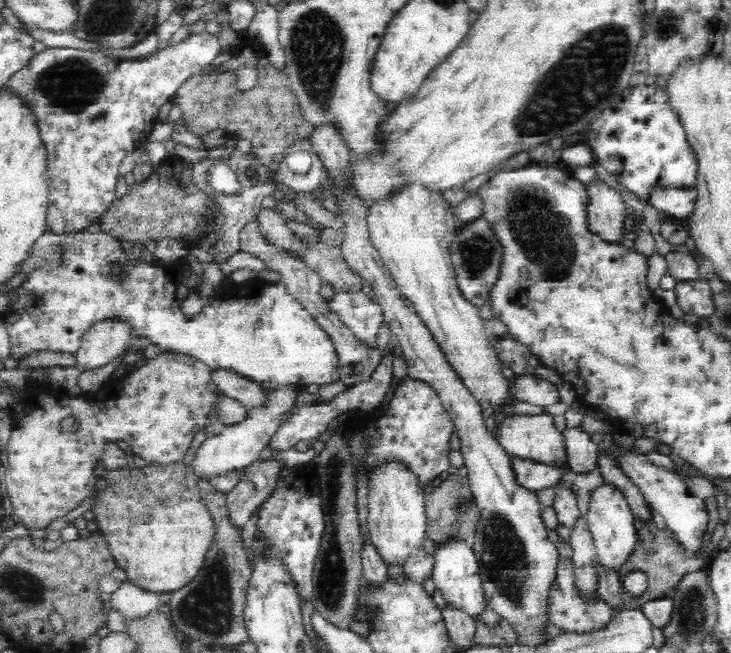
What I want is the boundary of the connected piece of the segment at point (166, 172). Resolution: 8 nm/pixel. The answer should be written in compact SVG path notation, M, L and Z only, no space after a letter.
M167 156L164 162L153 169L148 178L139 185L135 183L128 188L128 192L114 202L104 211L98 224L101 230L122 240L129 248L139 251L150 241L157 242L163 237L196 238L198 220L206 212L208 195L193 182L193 164L185 162L179 156Z

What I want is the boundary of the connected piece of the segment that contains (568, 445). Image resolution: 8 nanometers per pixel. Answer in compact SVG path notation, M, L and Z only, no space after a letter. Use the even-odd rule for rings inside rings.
M580 426L567 427L562 434L568 468L576 474L586 474L596 469L600 451L598 446L593 444L591 436L580 429Z

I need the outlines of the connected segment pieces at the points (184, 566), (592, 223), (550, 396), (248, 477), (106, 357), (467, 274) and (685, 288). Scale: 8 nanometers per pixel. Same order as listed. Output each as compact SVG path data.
M178 460L178 462L168 462L168 464L146 462L144 468L134 467L132 470L128 470L126 466L120 468L120 470L105 470L102 478L104 478L106 484L104 484L104 490L101 489L100 494L96 496L96 504L94 504L94 508L92 508L91 511L94 513L94 521L98 524L99 529L97 532L100 532L102 537L104 537L104 541L108 543L110 556L116 560L117 567L122 568L122 570L126 572L127 580L141 589L155 593L174 592L174 590L178 590L178 588L182 588L189 582L192 582L196 574L200 572L202 564L204 564L204 558L208 552L208 548L210 548L210 544L212 544L212 538L214 538L215 534L215 525L211 513L205 506L205 502L198 488L200 478L194 472L192 465L184 464L182 460Z
M598 176L587 183L590 184L584 184L584 187L588 193L588 229L608 242L620 242L625 233L624 209L627 207L622 193L598 179Z
M516 376L514 400L534 406L547 407L560 402L556 384L536 376Z
M282 451L274 452L268 460L248 464L240 482L226 493L230 519L237 528L242 529L253 512L275 491L281 472L286 469L282 462L274 460L279 452Z
M120 318L93 324L83 334L80 348L74 354L75 366L83 372L100 368L124 354L131 338L130 326Z
M483 216L460 226L449 251L462 297L473 307L480 308L489 301L492 287L499 279L503 259L504 249L494 234L493 226Z
M705 279L677 281L675 285L677 305L686 314L692 312L700 316L702 322L715 311L713 294L710 284Z

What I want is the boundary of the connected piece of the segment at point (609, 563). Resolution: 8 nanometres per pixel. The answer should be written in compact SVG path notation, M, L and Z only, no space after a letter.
M603 483L590 493L587 522L602 566L619 570L626 558L632 554L637 536L634 520L628 501L615 484Z

